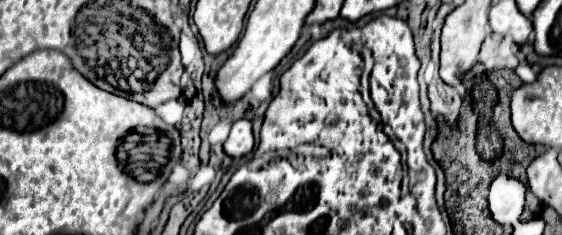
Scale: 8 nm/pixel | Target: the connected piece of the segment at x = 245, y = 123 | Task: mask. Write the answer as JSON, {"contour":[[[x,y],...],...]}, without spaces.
{"contour":[[[237,120],[231,128],[231,134],[225,142],[225,154],[231,158],[241,158],[245,154],[249,154],[253,150],[253,130],[251,130],[251,122],[249,120]]]}

